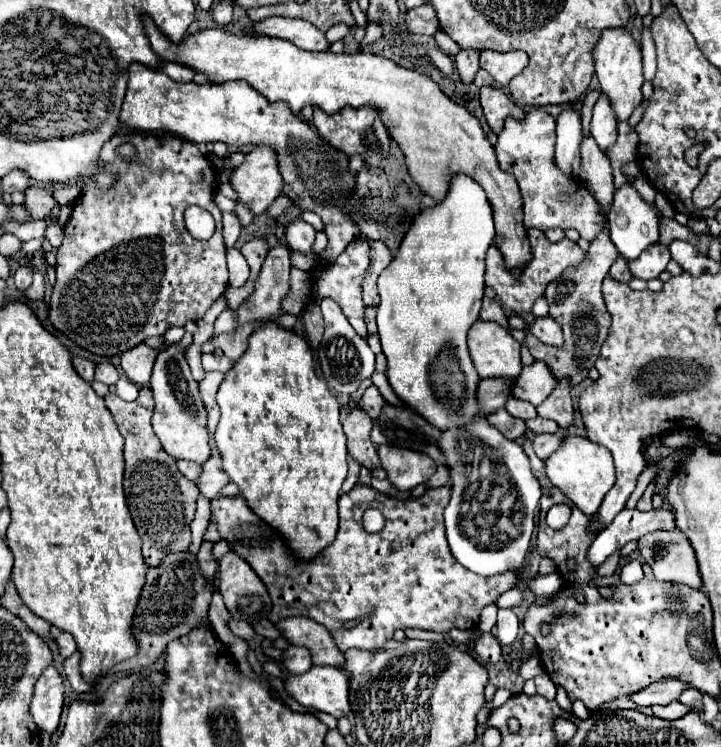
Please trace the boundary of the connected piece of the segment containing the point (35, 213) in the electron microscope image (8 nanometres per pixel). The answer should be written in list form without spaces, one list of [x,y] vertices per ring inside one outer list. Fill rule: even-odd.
[[[39,187],[39,189],[27,189],[25,191],[25,203],[23,203],[23,207],[27,209],[27,213],[33,219],[45,219],[55,205],[57,203],[53,199],[51,189]]]

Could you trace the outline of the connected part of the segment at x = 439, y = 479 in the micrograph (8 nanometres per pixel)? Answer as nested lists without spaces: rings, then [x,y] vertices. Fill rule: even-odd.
[[[439,465],[439,469],[435,471],[435,475],[425,483],[427,489],[437,489],[437,487],[445,487],[449,481],[449,469],[445,469],[445,465]]]

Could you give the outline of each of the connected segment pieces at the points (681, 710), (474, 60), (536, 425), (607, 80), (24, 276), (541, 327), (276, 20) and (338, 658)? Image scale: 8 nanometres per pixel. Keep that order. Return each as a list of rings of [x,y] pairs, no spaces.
[[[673,701],[669,705],[663,705],[663,707],[653,707],[653,715],[659,717],[659,719],[667,719],[667,721],[673,721],[673,719],[679,719],[683,717],[685,713],[689,711],[695,711],[693,707],[687,707],[687,705],[681,705],[679,701]]]
[[[459,51],[455,57],[455,67],[459,71],[461,83],[469,85],[475,79],[475,73],[481,69],[479,67],[479,51]]]
[[[535,417],[527,421],[527,429],[531,429],[535,435],[537,433],[557,433],[559,425],[551,419],[543,419],[543,417]]]
[[[605,29],[593,49],[593,59],[595,59],[595,75],[599,77],[601,91],[609,95],[617,119],[627,121],[633,109],[641,103],[641,85],[645,81],[641,47],[637,45],[637,41],[627,29]]]
[[[19,267],[19,269],[15,271],[13,279],[15,279],[15,285],[17,285],[17,289],[25,291],[25,289],[31,285],[31,281],[33,281],[33,271],[31,271],[29,267]]]
[[[549,315],[541,317],[535,321],[535,325],[531,327],[531,333],[545,345],[551,347],[563,347],[563,333],[557,321],[553,321]]]
[[[281,15],[267,17],[263,21],[251,23],[251,33],[287,39],[305,51],[327,51],[329,49],[325,33],[305,19],[291,19],[291,17],[281,17]]]
[[[291,617],[279,621],[275,627],[291,645],[309,649],[313,665],[343,665],[343,655],[337,645],[333,645],[333,639],[329,637],[329,631],[323,625],[317,625],[315,621],[305,617]]]

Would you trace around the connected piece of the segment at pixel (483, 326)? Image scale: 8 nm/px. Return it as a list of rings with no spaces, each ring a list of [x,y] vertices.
[[[479,319],[469,329],[469,353],[481,379],[519,377],[523,369],[519,349],[519,341],[515,341],[499,323]]]

